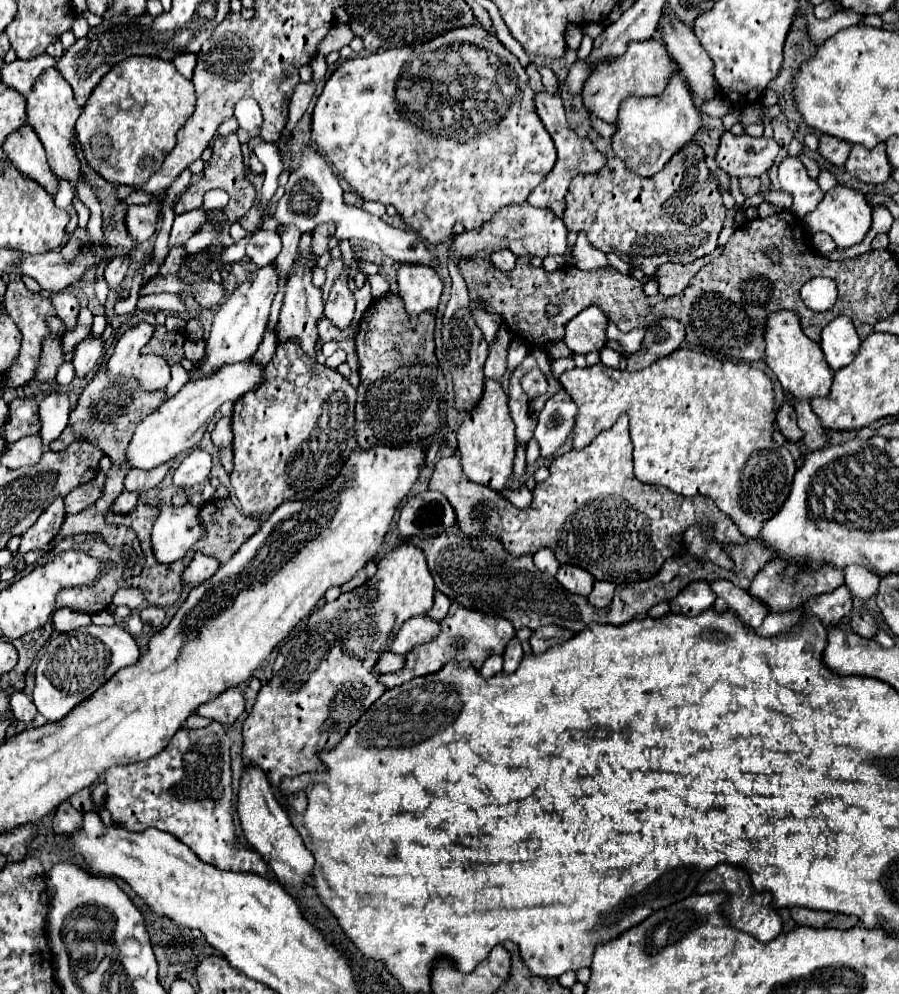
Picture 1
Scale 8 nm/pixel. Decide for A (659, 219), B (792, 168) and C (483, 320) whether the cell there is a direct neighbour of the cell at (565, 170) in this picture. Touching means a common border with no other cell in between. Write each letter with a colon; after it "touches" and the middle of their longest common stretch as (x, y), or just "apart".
A: touches (572, 179)
B: apart
C: apart

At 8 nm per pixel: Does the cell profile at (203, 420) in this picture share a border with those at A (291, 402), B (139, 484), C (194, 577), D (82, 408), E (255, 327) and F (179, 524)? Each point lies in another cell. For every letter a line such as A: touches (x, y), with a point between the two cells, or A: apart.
A: touches (256, 387)
B: touches (153, 467)
C: apart
D: touches (134, 429)
E: touches (220, 367)
F: apart

